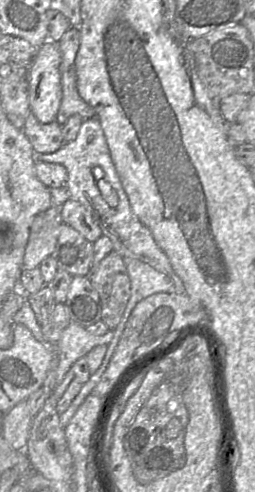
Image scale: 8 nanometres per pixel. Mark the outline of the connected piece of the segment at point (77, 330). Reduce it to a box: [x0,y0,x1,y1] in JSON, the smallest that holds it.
[52,322,114,385]

